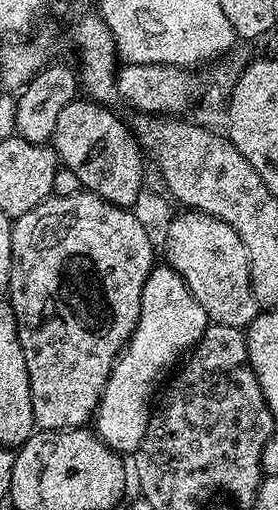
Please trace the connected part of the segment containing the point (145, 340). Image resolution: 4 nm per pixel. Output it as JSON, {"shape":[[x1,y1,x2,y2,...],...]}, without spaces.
{"shape":[[169,263,155,264,144,283,138,326,125,349,118,354,118,361,112,367,110,378,102,392,98,412,92,418,93,432,97,433,103,445,123,455,130,455,138,450,140,443,146,438,146,428,152,412,150,400,154,397,158,380,166,372,169,374,183,360,184,355,189,354,198,344,207,324,204,307,196,303,182,276]]}

